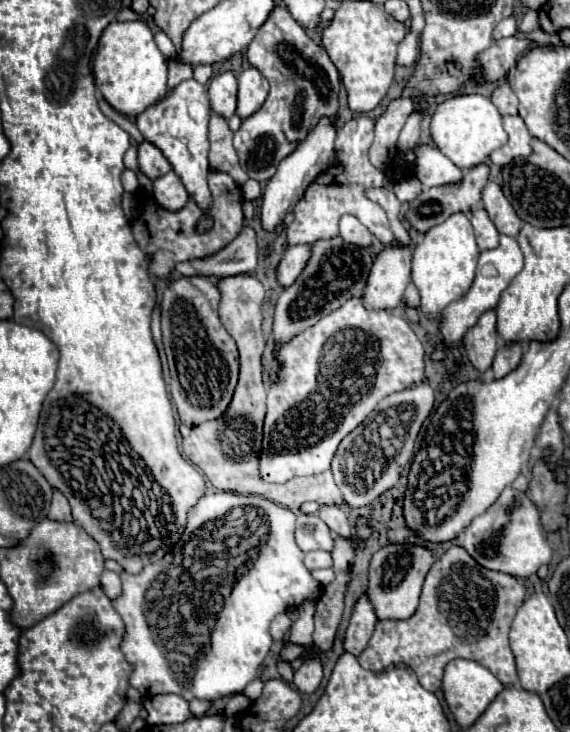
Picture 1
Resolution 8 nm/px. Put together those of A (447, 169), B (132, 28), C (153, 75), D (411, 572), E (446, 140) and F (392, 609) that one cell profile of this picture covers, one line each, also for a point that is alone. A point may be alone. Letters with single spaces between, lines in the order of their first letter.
A
B C
D F
E

